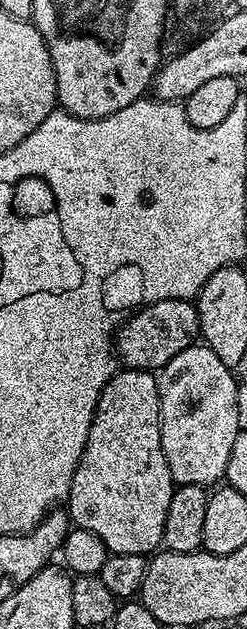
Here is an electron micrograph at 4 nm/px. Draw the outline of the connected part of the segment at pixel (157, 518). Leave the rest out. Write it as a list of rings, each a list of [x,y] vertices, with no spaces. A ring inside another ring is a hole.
[[[141,368],[117,371],[98,398],[86,450],[68,491],[66,511],[71,523],[90,530],[90,534],[98,534],[109,553],[147,557],[161,547],[173,487],[174,481],[160,437],[160,385],[157,377]]]

